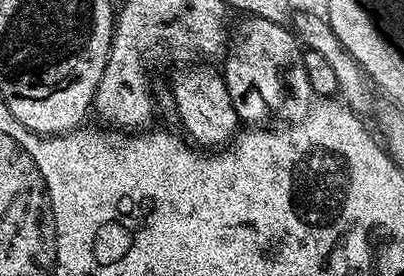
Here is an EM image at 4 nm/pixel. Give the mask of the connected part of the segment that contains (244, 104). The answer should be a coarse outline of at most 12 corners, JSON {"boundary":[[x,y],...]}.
{"boundary":[[246,17],[220,78],[239,120],[299,118],[312,92],[287,26]]}

